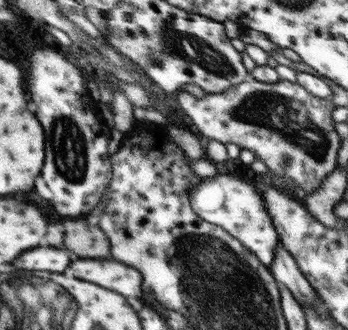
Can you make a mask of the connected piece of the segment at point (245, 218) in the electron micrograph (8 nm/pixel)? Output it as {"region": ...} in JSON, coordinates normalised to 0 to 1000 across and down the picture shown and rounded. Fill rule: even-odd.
{"region":[[[647,527],[583,539],[578,555],[543,582],[543,609],[549,630],[572,658],[641,691],[710,758],[727,764],[756,803],[779,809],[790,785],[790,752],[805,736],[802,712],[782,658],[767,645],[756,594],[739,579],[727,552],[701,536]]]}

